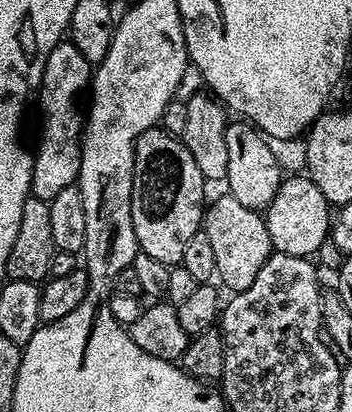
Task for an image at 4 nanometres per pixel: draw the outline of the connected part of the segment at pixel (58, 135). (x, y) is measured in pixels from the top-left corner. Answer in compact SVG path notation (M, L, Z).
M62 42L56 44L51 50L51 54L47 54L47 66L43 70L43 78L39 89L39 100L41 96L41 133L37 136L37 148L33 152L33 186L32 195L38 196L40 200L46 202L55 198L55 194L60 194L62 190L67 190L67 186L77 184L81 175L81 138L83 135L83 97L86 95L87 89L91 84L91 66L87 62L87 58L83 58L83 54L79 54L79 50L75 50L75 46L71 42Z

